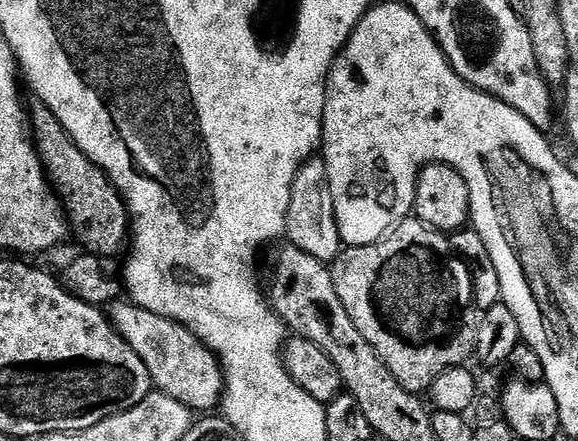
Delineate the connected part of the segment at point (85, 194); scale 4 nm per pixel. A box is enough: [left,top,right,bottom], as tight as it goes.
[30,101,130,259]

